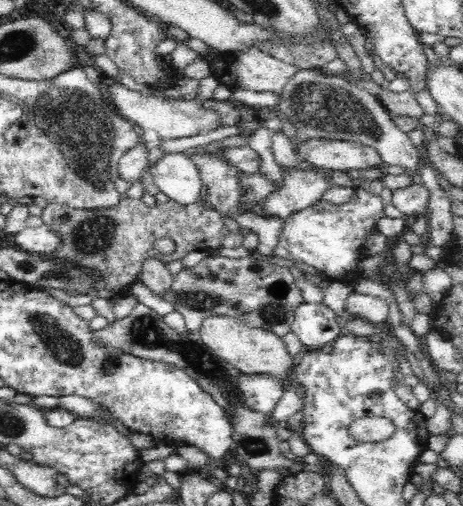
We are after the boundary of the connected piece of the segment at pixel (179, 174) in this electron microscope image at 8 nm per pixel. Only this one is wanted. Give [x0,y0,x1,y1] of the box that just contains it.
[150,152,205,204]

